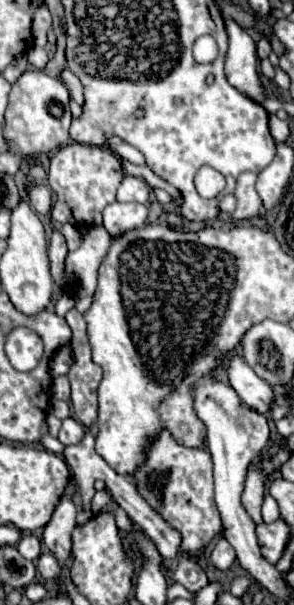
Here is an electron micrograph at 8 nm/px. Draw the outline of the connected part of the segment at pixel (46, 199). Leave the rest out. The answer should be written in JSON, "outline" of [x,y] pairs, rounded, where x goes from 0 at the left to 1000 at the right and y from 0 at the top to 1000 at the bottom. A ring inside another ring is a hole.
{"outline":[[[109,307],[102,311],[102,337],[129,354],[170,354],[177,344],[177,314],[163,307]]]}

